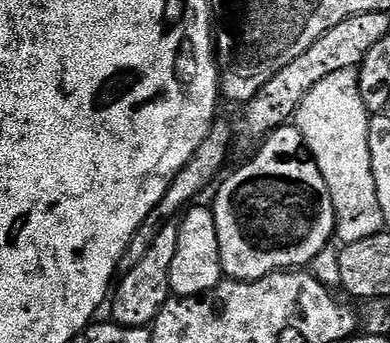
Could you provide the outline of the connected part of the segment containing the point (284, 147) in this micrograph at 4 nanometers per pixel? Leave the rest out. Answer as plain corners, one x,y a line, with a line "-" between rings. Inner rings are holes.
296,126
277,128
250,156
253,157
238,172
220,181
221,189
211,201
215,226
219,230
221,270
231,280
262,280
272,272
304,269
330,244
337,230
333,203
326,198
329,195
327,182
323,182
319,166
307,154
305,139

